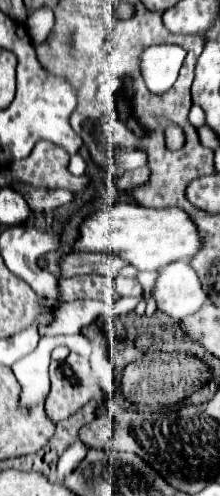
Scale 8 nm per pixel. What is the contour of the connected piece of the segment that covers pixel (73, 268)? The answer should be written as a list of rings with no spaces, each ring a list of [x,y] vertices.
[[[71,253],[71,254],[63,254],[59,260],[59,265],[61,272],[59,274],[59,280],[63,280],[63,278],[73,278],[73,276],[107,276],[107,278],[113,278],[113,282],[115,277],[114,272],[122,269],[127,265],[125,260],[121,260],[118,256],[110,255],[110,254],[102,254],[102,253]]]

